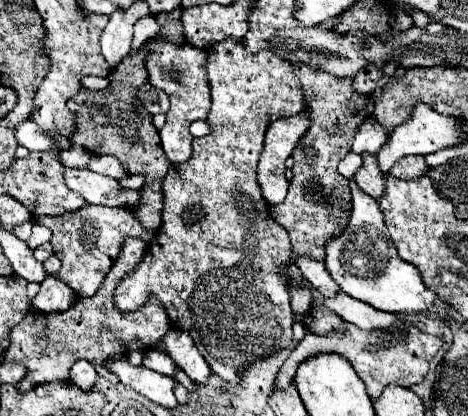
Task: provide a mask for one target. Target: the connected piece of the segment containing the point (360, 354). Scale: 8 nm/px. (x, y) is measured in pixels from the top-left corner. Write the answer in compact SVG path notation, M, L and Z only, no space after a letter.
M352 324L346 326L346 330L342 332L334 332L334 336L318 336L318 334L308 332L304 340L292 350L290 358L282 364L280 372L276 374L272 390L274 388L286 390L288 386L292 386L296 370L304 360L324 354L324 352L336 352L354 366L356 374L366 382L368 396L376 400L388 384L406 386L406 388L410 388L412 384L420 384L428 372L430 360L436 356L440 346L442 342L438 336L424 334L412 324L398 324L398 328L390 328L390 332L366 332L366 330L354 328Z

